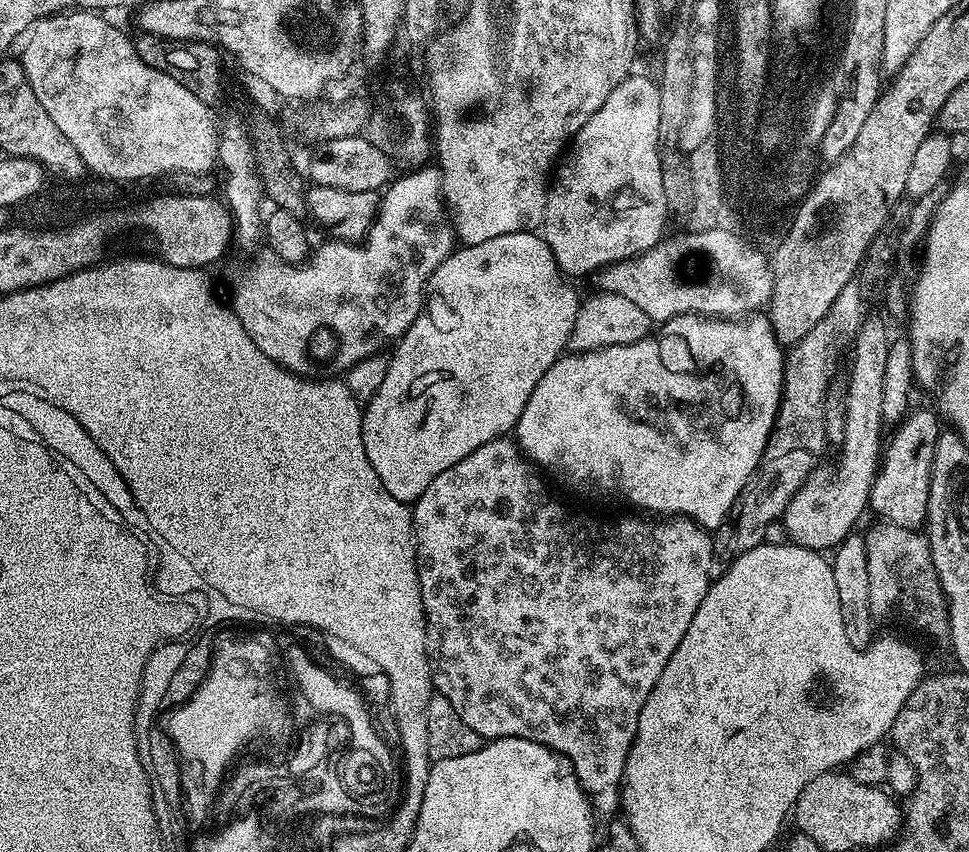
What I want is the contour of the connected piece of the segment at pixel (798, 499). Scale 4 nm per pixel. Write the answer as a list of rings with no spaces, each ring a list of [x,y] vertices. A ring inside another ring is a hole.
[[[874,314],[869,315],[856,332],[856,339],[852,343],[852,370],[846,376],[847,381],[847,412],[845,414],[844,442],[838,450],[838,464],[834,467],[826,464],[817,467],[808,480],[790,498],[790,506],[786,506],[782,517],[782,525],[788,531],[787,539],[793,544],[810,548],[814,552],[823,553],[835,549],[845,537],[853,533],[856,522],[868,508],[869,491],[872,489],[872,480],[879,471],[879,461],[884,442],[884,423],[882,420],[883,403],[883,375],[886,370],[886,359],[889,354],[890,332],[885,321]]]

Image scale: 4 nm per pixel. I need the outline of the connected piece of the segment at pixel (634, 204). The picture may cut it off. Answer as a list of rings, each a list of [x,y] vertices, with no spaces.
[[[630,74],[621,84],[614,86],[610,98],[602,102],[602,106],[571,141],[563,157],[564,165],[562,160],[555,169],[554,179],[548,189],[542,235],[565,277],[591,277],[608,264],[629,260],[650,251],[665,235],[664,219],[668,216],[668,200],[664,197],[666,171],[658,164],[656,147],[659,124],[658,84],[655,79],[647,80],[644,76],[636,75]]]

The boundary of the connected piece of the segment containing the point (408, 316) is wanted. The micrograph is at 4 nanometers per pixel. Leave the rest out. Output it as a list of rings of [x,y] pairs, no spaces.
[[[436,166],[428,167],[417,167],[415,170],[409,171],[412,172],[409,176],[404,176],[401,180],[399,178],[393,179],[383,189],[372,225],[369,226],[368,233],[363,240],[349,242],[347,240],[328,238],[328,241],[317,252],[315,249],[302,264],[288,264],[281,258],[279,251],[276,250],[260,252],[245,266],[244,272],[237,274],[236,281],[232,284],[232,300],[230,299],[232,313],[236,315],[238,322],[242,322],[246,334],[250,334],[254,346],[258,346],[258,350],[262,350],[262,354],[266,354],[266,358],[270,358],[276,364],[281,364],[283,368],[288,369],[295,376],[336,378],[347,373],[348,369],[353,368],[358,362],[373,359],[379,353],[376,351],[387,340],[393,339],[392,341],[395,341],[404,335],[404,331],[420,314],[422,293],[425,291],[428,279],[434,274],[434,270],[438,270],[438,266],[442,266],[445,258],[454,251],[454,229],[440,191],[440,169]]]

